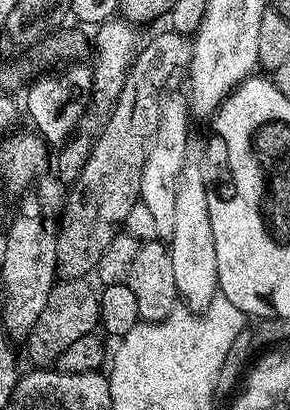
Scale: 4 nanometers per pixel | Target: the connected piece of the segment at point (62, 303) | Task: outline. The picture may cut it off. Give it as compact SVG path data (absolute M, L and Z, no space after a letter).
M83 278L79 280L61 280L54 285L52 294L44 297L42 309L38 316L33 317L34 325L26 336L24 347L26 356L34 366L53 365L64 352L65 347L76 338L84 338L84 334L95 331L99 327L98 298L99 293L89 284L90 280Z

